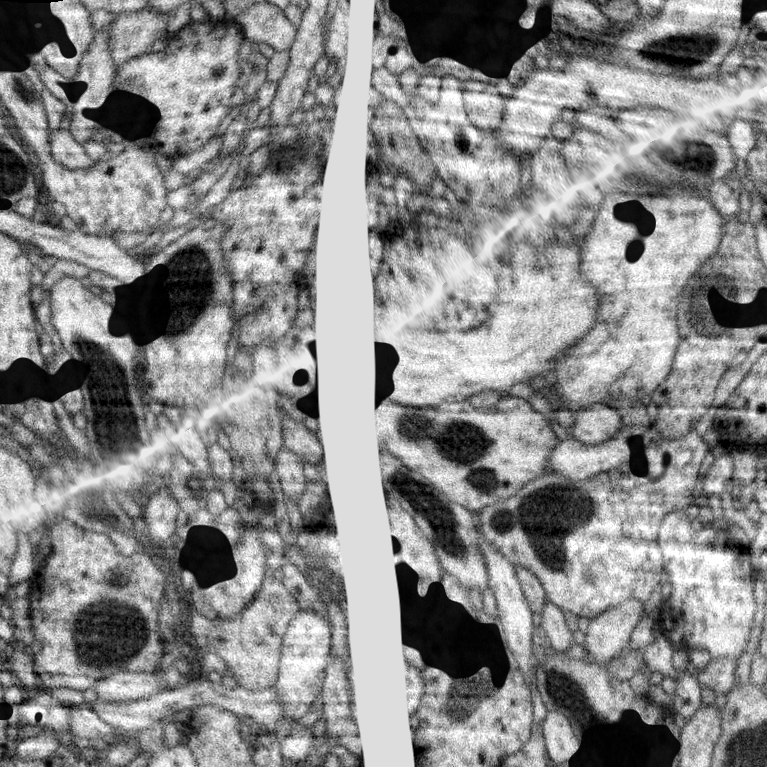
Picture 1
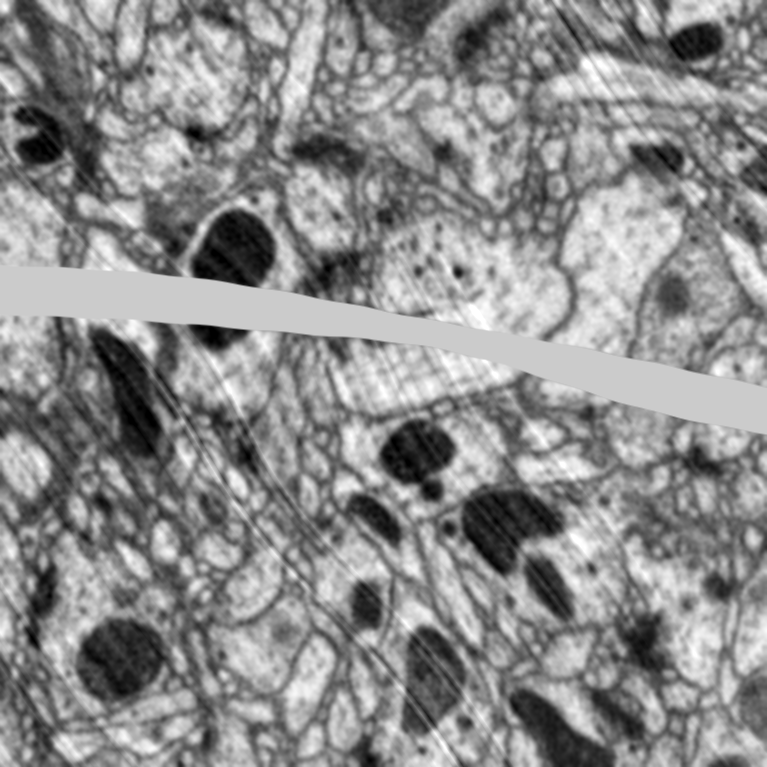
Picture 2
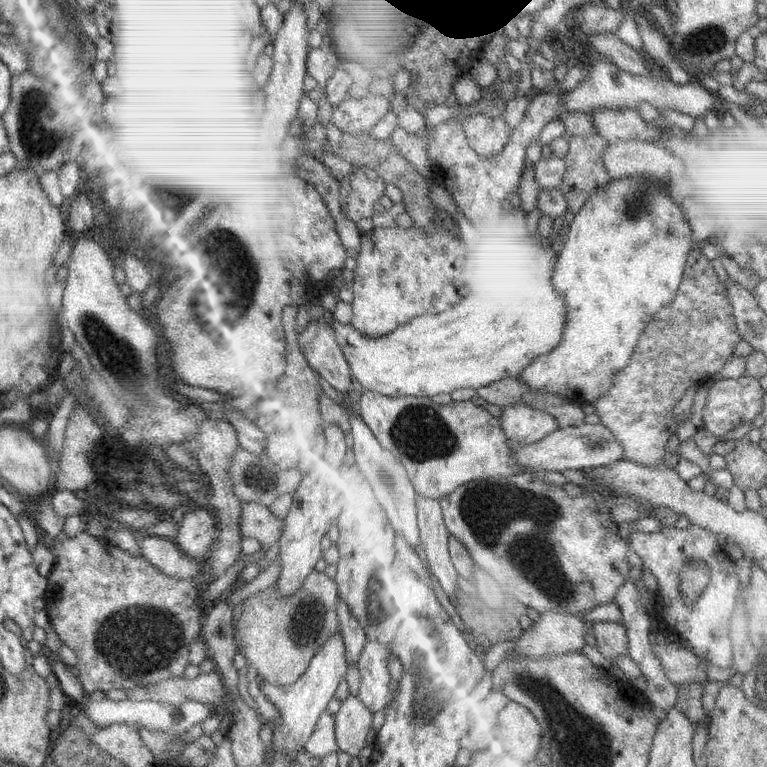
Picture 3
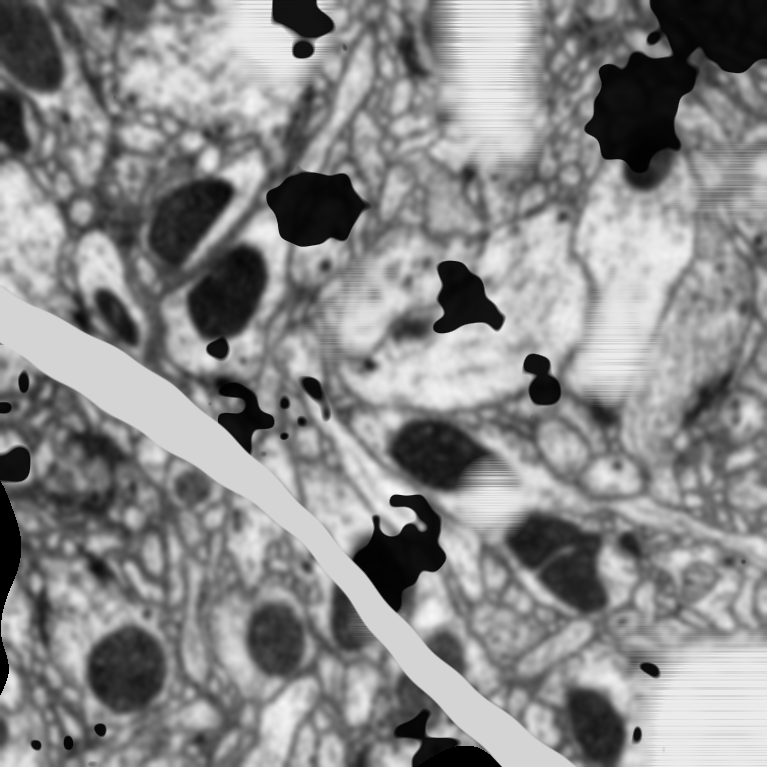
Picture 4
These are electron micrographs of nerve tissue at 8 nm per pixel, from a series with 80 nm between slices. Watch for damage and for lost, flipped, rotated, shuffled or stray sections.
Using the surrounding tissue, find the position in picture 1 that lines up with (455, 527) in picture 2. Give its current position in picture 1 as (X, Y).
(510, 519)

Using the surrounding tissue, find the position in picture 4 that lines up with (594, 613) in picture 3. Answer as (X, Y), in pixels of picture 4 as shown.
(612, 610)

